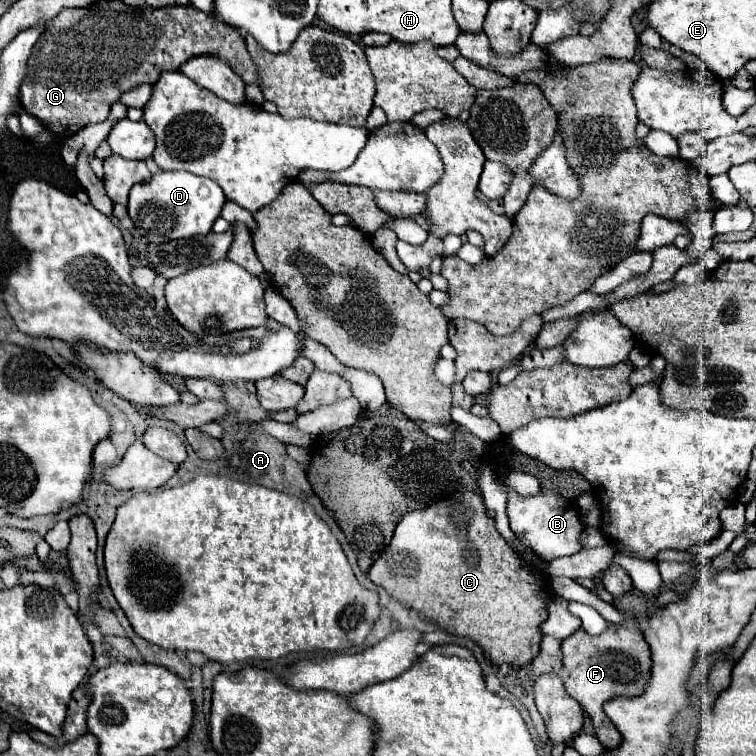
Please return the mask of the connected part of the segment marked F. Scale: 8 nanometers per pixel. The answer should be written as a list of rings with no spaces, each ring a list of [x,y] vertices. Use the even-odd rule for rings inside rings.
[[[625,620],[623,624],[611,624],[607,632],[599,636],[587,634],[583,628],[579,628],[573,636],[565,638],[561,642],[563,652],[563,668],[569,674],[563,674],[563,684],[567,694],[575,698],[581,708],[591,716],[595,736],[597,740],[607,748],[617,748],[621,744],[621,734],[611,724],[611,720],[601,710],[603,702],[615,698],[615,696],[637,696],[643,692],[649,680],[651,672],[651,652],[649,646],[639,632],[641,622],[639,620]]]

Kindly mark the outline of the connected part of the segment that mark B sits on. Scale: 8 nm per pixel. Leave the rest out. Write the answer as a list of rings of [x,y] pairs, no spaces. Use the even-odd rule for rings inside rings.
[[[509,490],[507,516],[511,522],[511,530],[519,534],[521,542],[529,546],[545,562],[551,562],[561,556],[571,556],[581,550],[579,534],[583,532],[585,526],[579,520],[579,506],[575,500],[565,500],[549,490],[543,490],[531,498],[523,498],[517,492]]]

